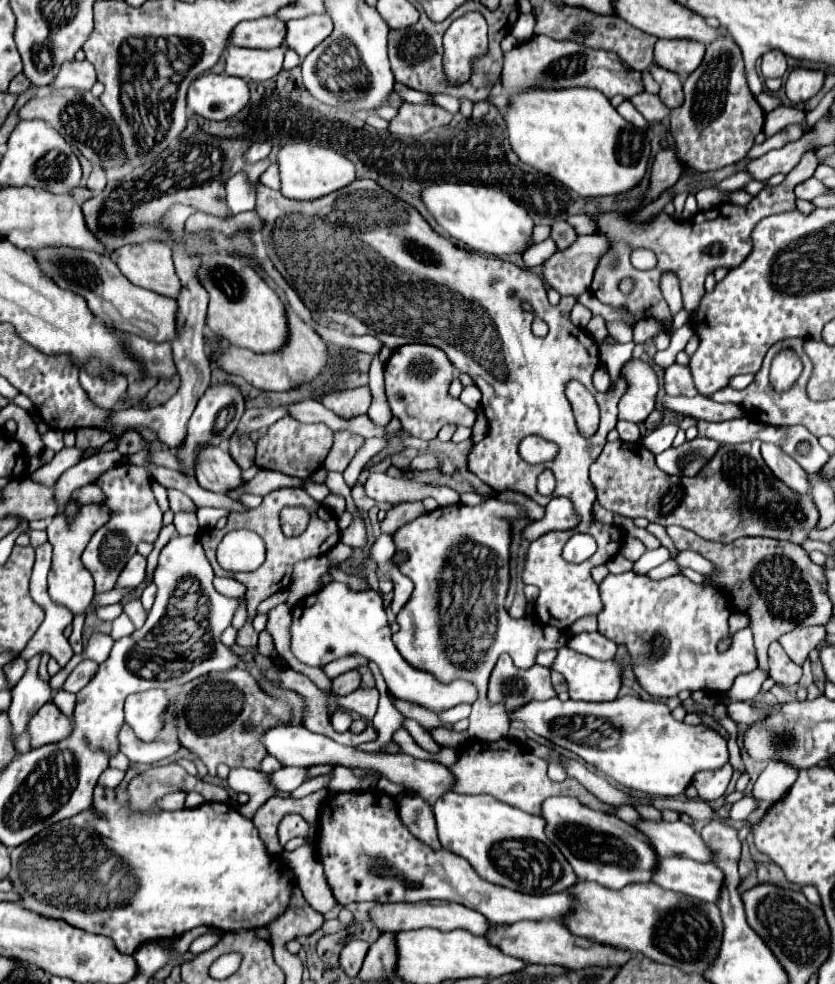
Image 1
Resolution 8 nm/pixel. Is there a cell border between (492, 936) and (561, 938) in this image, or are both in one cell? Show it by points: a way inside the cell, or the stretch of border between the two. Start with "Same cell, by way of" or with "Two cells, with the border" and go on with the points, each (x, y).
Same cell, by way of (526, 931)

